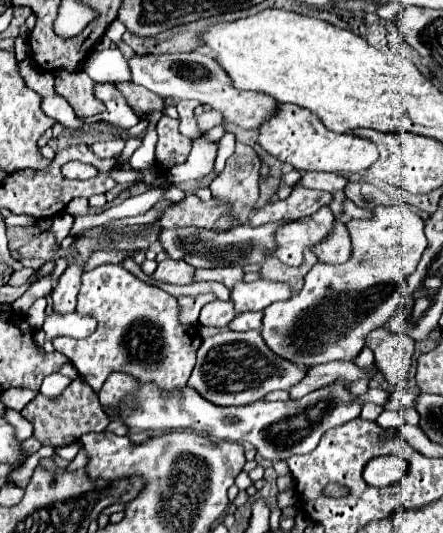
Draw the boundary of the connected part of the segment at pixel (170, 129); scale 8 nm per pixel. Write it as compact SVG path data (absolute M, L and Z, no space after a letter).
M164 114L158 120L156 132L158 132L156 160L160 164L164 164L166 168L170 168L172 164L184 162L188 152L190 152L190 148L192 148L192 140L178 132L178 120L172 120L172 118L168 118Z

